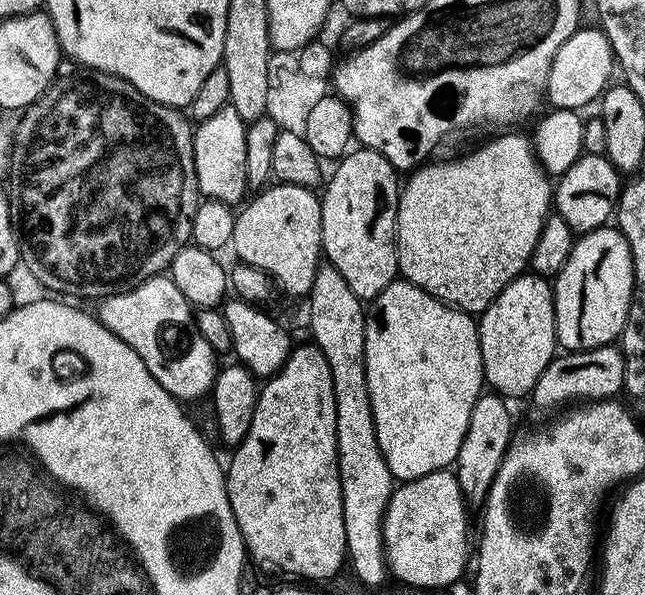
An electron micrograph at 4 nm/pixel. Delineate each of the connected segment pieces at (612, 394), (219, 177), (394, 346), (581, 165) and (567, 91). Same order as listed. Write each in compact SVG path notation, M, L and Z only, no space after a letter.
M603 344L601 348L586 348L583 352L565 351L557 355L541 374L530 393L530 400L540 409L546 410L558 404L611 400L623 392L624 353L619 347Z
M225 106L209 118L208 132L195 133L192 156L196 159L196 184L201 197L218 200L221 204L229 206L236 206L236 203L239 205L245 199L244 191L249 191L250 188L245 170L245 127L246 121L243 117L233 107Z
M397 278L393 280L390 286L386 286L386 290L382 290L380 296L371 301L370 311L367 313L365 322L365 370L368 393L372 403L372 420L376 424L378 446L382 450L386 466L392 471L393 477L397 481L405 482L422 478L423 475L428 475L434 471L442 471L449 466L455 465L459 447L462 446L462 440L466 437L467 426L471 420L471 411L474 410L474 404L481 396L482 389L486 384L477 321L469 313L453 308L450 304L445 304L444 301L436 299L429 292L422 291L418 286L409 284L403 278Z
M580 155L568 170L558 176L554 184L555 215L562 217L576 234L605 227L613 219L620 198L622 173L607 155L599 155Z
M577 27L576 33L562 46L551 63L550 74L547 76L545 97L547 103L555 108L571 108L584 110L584 107L595 101L609 87L608 75L614 72L614 53L612 44L599 27Z

